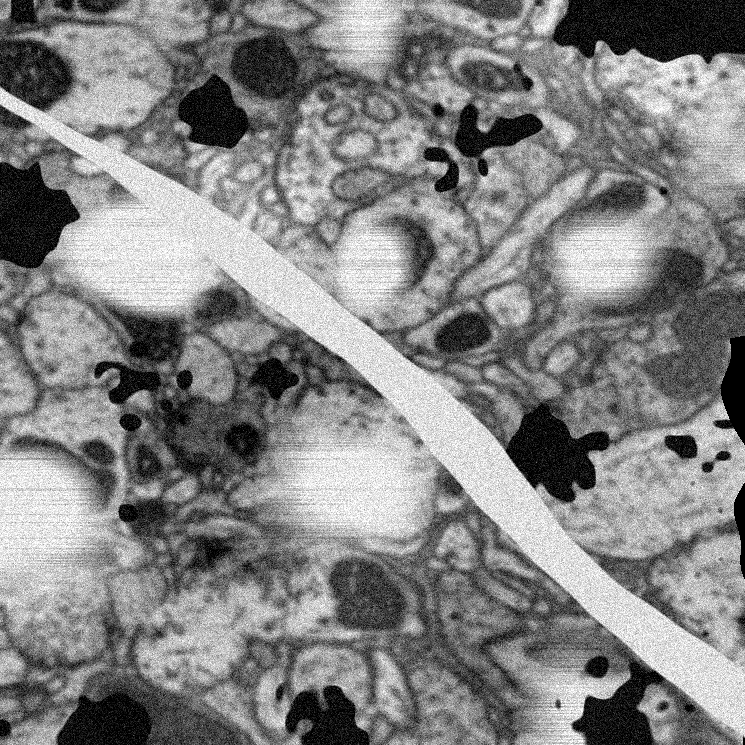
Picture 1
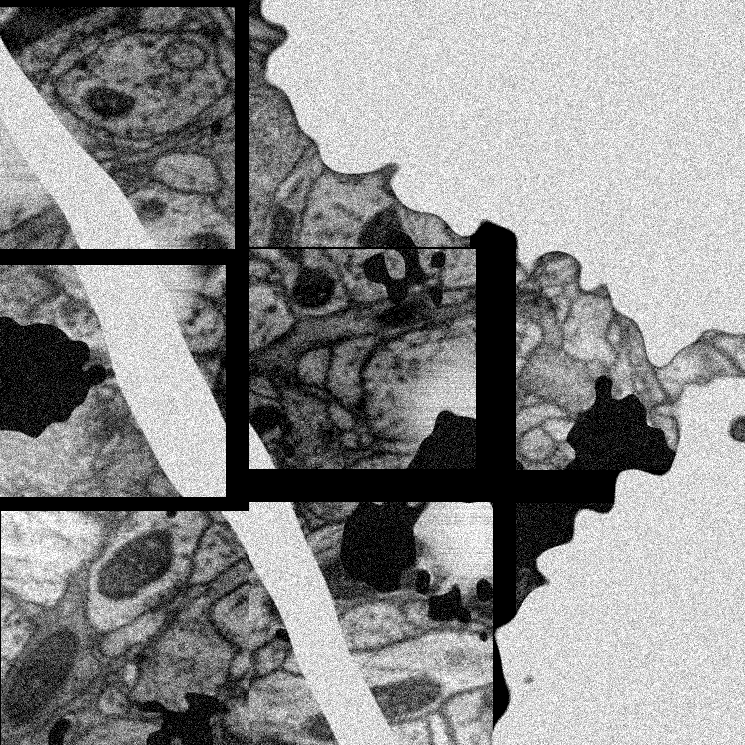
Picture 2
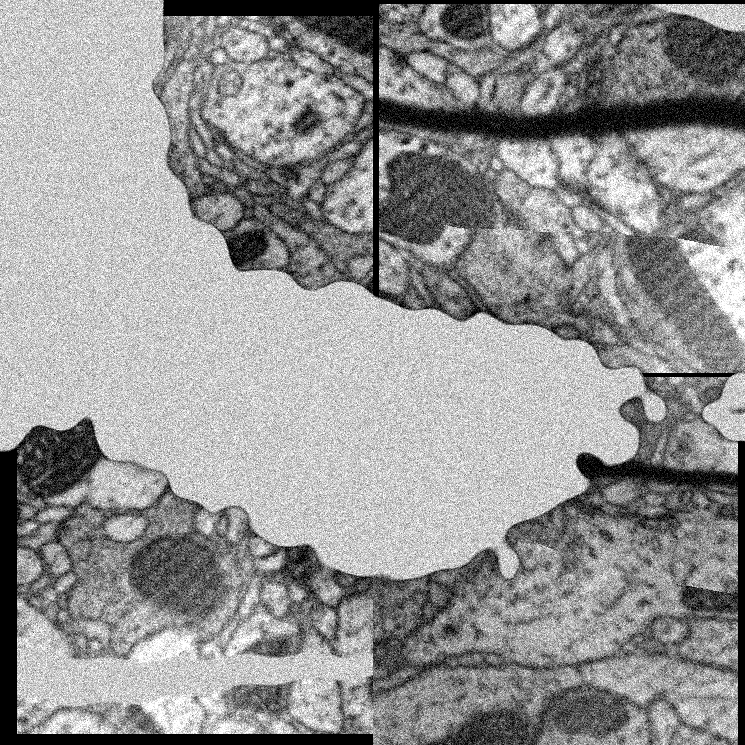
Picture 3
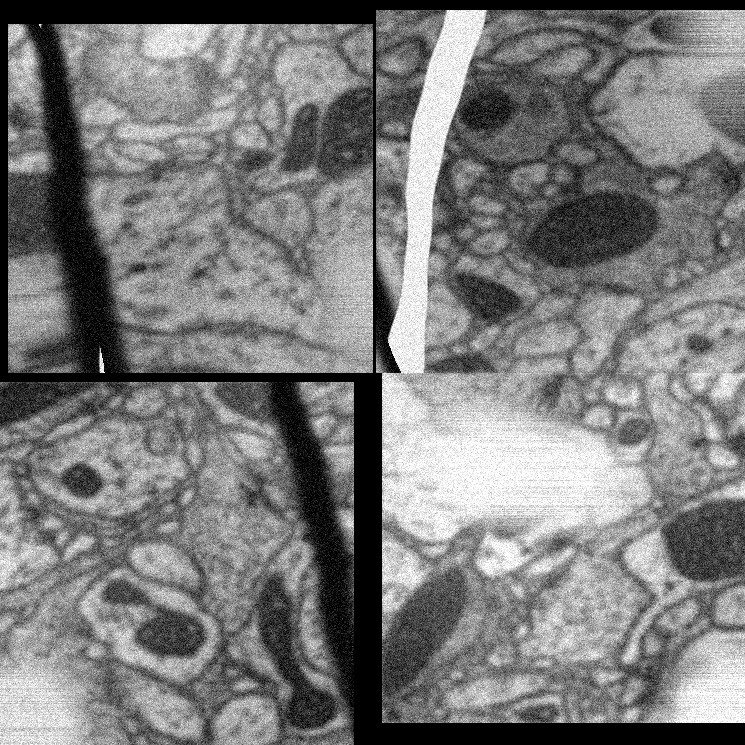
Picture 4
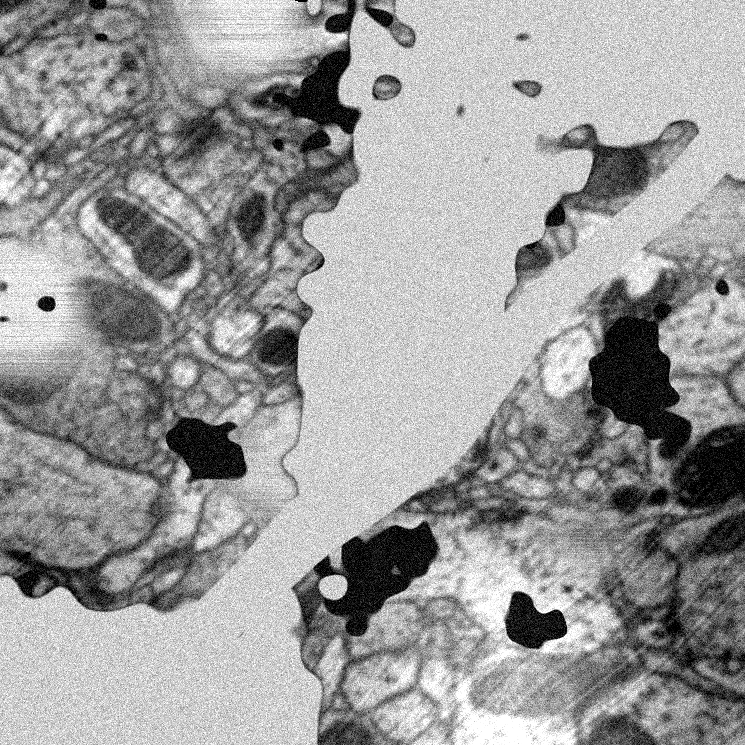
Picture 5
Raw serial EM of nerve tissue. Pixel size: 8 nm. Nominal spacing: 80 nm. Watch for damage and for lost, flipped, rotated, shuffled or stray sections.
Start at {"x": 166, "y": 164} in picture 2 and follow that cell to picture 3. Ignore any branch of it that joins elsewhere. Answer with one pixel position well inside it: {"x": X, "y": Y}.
{"x": 216, "y": 213}

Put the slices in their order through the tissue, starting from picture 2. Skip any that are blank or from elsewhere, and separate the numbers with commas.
2, 4, 3, 5, 1

